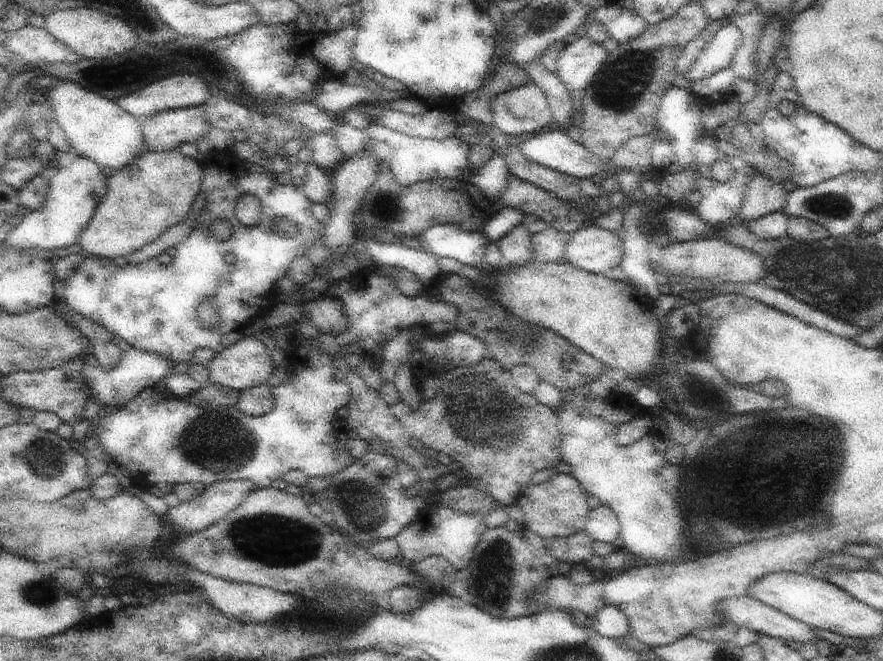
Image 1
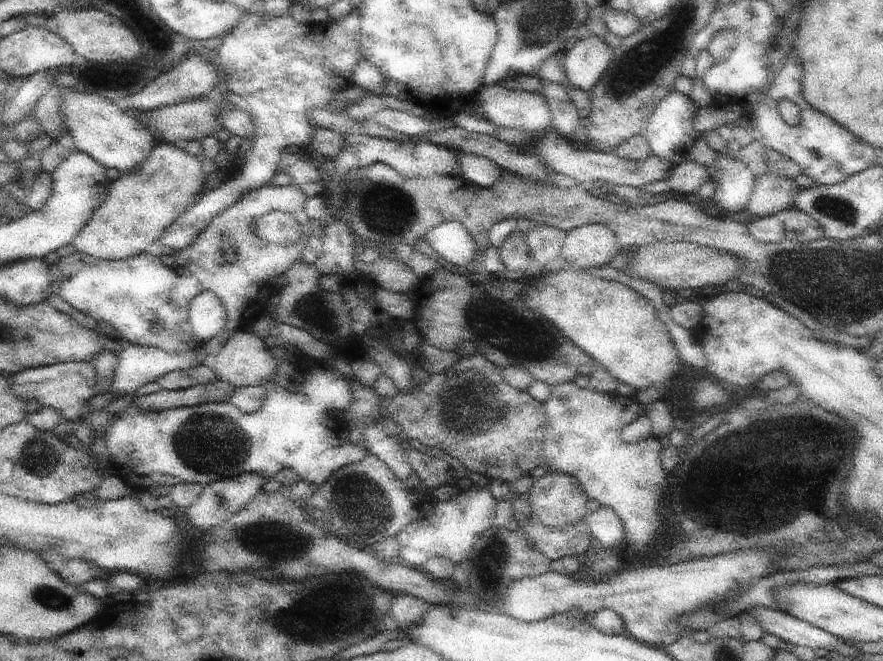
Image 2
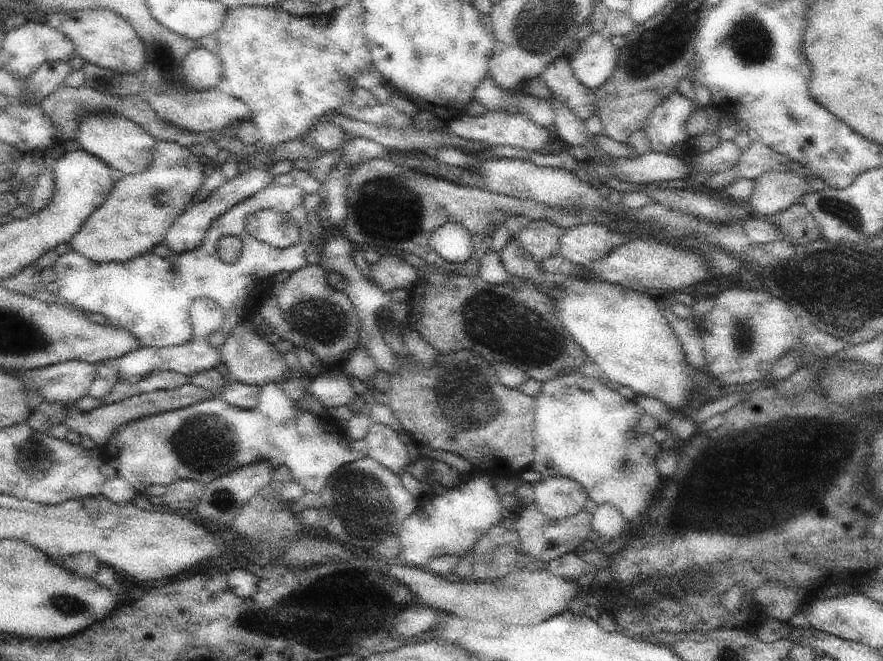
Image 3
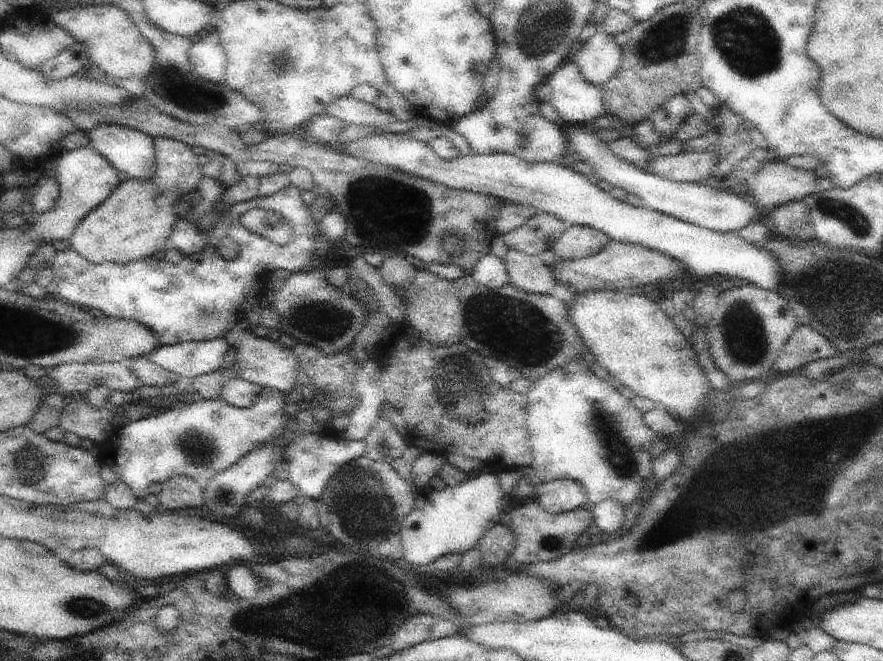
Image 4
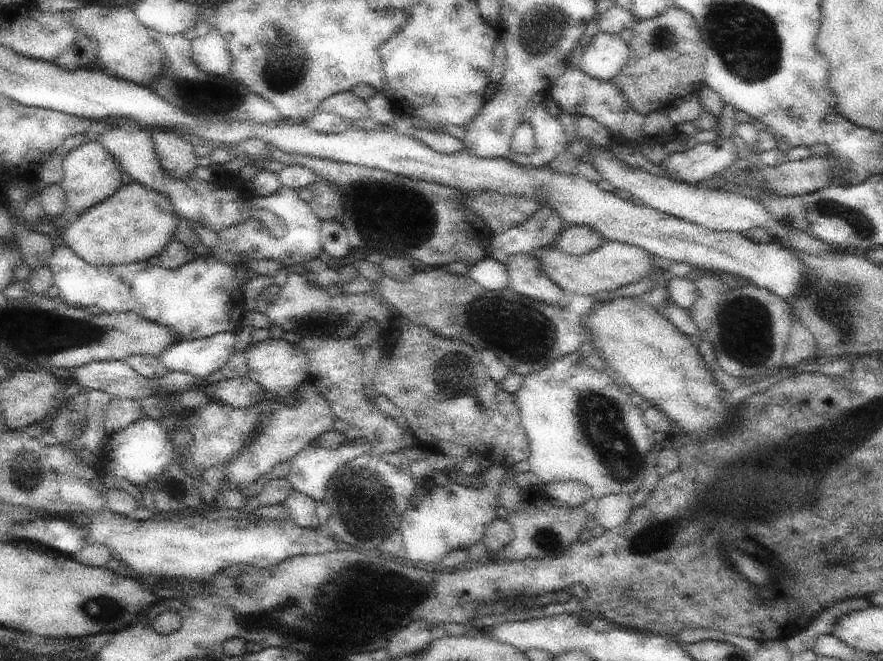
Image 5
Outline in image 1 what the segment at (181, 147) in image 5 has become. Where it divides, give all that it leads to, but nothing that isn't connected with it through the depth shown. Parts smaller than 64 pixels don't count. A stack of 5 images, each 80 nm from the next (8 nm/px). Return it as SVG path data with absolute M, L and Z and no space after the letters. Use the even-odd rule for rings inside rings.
M148 151L128 171L120 169L107 178L107 189L99 202L98 208L91 218L90 224L82 231L78 244L94 257L114 260L116 257L129 257L133 252L144 248L162 236L169 228L180 224L182 218L187 218L196 196L200 194L203 185L204 164L192 157L182 154L182 151Z

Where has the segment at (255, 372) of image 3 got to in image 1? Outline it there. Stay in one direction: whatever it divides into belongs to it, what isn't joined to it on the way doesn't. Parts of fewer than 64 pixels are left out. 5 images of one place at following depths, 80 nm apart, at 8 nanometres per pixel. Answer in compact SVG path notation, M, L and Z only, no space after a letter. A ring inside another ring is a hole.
M245 335L230 348L215 354L208 366L211 382L238 392L260 386L275 369L270 355L261 340Z

